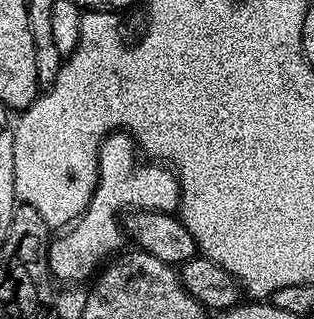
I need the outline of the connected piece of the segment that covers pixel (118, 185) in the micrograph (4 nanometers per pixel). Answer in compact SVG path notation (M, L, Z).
M125 131L113 132L103 139L98 149L98 181L94 184L89 205L72 226L63 230L59 234L63 235L59 239L57 236L50 244L50 274L55 280L63 279L66 283L82 283L86 278L89 280L107 262L108 257L123 246L124 223L121 218L117 219L118 214L121 216L131 209L167 213L179 210L182 190L177 174L158 161L141 163L137 154L139 152L134 139Z

